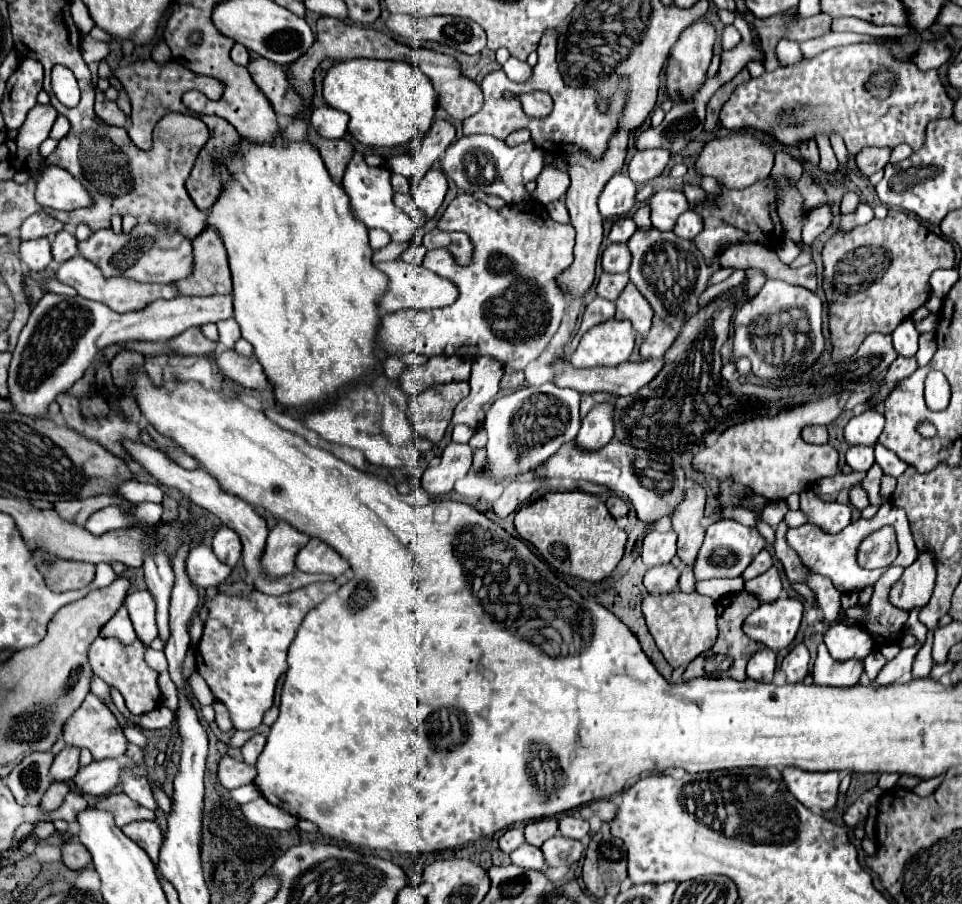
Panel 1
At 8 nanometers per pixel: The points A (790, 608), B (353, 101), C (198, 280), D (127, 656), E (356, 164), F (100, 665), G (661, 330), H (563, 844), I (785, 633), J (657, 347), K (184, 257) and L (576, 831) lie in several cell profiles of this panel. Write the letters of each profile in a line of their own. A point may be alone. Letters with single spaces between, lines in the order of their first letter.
A I
B
C
D F
E
G J
H
K
L

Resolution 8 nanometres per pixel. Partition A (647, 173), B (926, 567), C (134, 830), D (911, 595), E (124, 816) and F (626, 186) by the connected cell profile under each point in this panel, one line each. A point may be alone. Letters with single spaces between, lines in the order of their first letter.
A
B D
C
E
F

